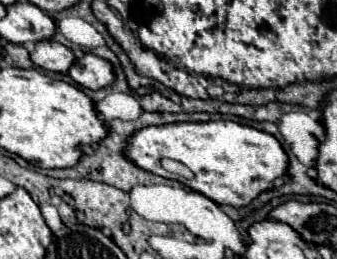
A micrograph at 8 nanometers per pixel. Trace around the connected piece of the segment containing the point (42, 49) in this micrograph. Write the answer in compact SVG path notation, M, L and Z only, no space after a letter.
M49 39L35 45L35 49L31 51L31 61L45 71L67 73L75 65L75 55L65 45Z

